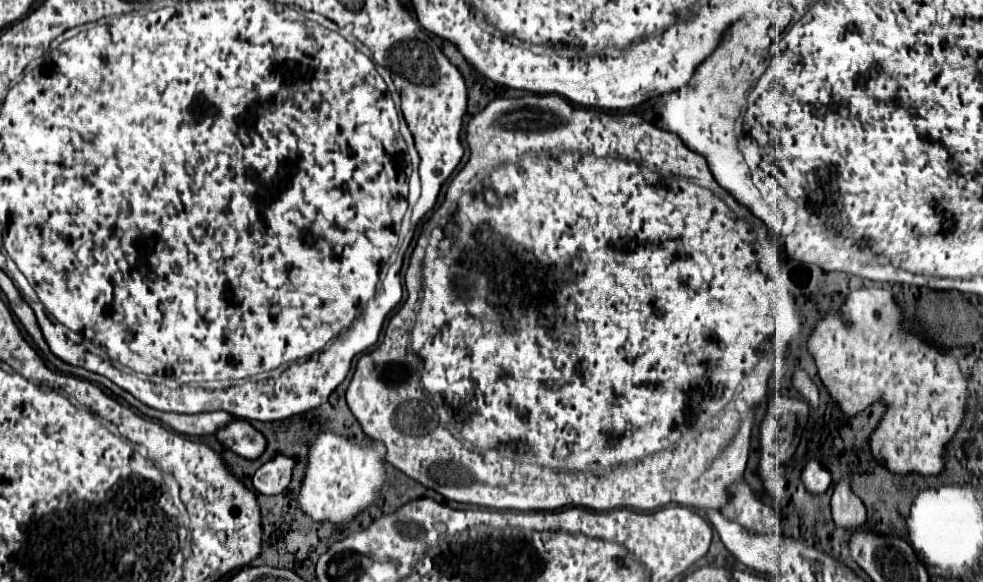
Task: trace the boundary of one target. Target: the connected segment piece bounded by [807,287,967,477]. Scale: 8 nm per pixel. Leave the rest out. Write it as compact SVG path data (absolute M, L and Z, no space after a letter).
M855 289L839 309L827 311L817 321L811 337L807 339L807 351L817 365L825 389L845 417L861 415L875 401L885 403L887 411L869 437L871 457L879 465L889 469L893 475L919 473L923 477L935 477L943 471L943 451L947 441L951 441L963 425L967 411L967 381L961 375L953 353L941 353L917 333L907 331L903 321L903 311L897 307L889 289Z

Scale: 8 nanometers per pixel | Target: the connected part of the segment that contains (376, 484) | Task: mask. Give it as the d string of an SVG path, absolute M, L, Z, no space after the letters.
M319 433L309 451L309 465L299 491L299 507L313 521L345 523L359 515L365 507L379 499L385 485L385 447L379 441L371 441L361 447L349 437L337 433Z

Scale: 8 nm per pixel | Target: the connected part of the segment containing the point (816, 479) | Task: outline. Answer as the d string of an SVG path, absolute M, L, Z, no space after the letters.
M811 459L801 473L801 481L811 495L823 495L831 485L831 473L819 461Z

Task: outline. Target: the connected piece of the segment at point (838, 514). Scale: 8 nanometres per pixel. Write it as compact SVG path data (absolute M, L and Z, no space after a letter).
M841 479L835 485L833 499L831 499L831 513L833 513L835 525L847 531L859 529L867 521L867 509L863 501L851 491L847 479Z

